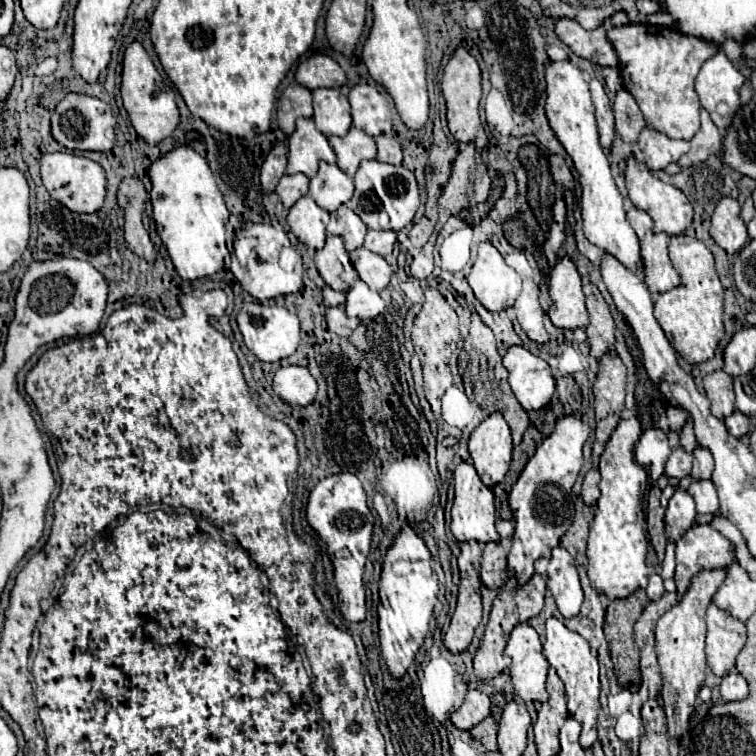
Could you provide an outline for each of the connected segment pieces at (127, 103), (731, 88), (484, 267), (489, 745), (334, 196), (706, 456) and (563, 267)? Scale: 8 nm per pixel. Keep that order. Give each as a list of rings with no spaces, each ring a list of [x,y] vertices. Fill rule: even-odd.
[[[139,42],[129,44],[125,50],[123,74],[121,74],[121,98],[123,98],[123,106],[129,114],[133,128],[145,142],[153,146],[169,138],[179,124],[179,110],[175,104],[175,94],[167,84],[163,84],[159,70],[153,66],[149,54],[143,50]]]
[[[723,48],[709,58],[695,80],[701,106],[711,114],[717,128],[729,128],[735,112],[739,110],[739,88],[745,76],[725,58]]]
[[[489,242],[479,246],[467,280],[475,292],[475,298],[489,312],[513,306],[521,292],[521,276],[505,264],[503,256]]]
[[[495,706],[495,712],[491,716],[487,716],[481,724],[477,724],[475,728],[469,730],[469,734],[479,740],[487,750],[495,752],[497,750],[497,730],[499,730],[499,712],[501,712],[501,706]]]
[[[319,162],[319,172],[311,178],[309,196],[327,212],[335,212],[353,196],[353,178],[349,178],[337,164]]]
[[[697,446],[697,450],[693,452],[691,478],[707,480],[707,478],[711,478],[711,472],[713,472],[713,456],[709,454],[709,450],[701,450],[701,446]]]
[[[561,258],[551,272],[549,294],[553,304],[549,318],[557,328],[585,328],[589,324],[585,296],[581,290],[581,276],[571,258]]]

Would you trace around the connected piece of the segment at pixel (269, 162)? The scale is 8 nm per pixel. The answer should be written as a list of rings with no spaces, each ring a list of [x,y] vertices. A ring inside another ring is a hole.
[[[277,144],[273,150],[267,154],[263,166],[261,166],[261,194],[269,194],[275,190],[277,182],[285,174],[287,166],[287,144]]]

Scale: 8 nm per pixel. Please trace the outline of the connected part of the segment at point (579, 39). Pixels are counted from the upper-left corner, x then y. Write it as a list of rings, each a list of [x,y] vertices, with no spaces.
[[[625,12],[613,14],[613,18],[605,20],[597,30],[583,30],[575,20],[561,18],[557,20],[555,32],[563,44],[567,44],[577,56],[591,60],[599,66],[617,66],[617,52],[607,40],[607,32],[613,26],[625,26],[629,24],[629,18]]]

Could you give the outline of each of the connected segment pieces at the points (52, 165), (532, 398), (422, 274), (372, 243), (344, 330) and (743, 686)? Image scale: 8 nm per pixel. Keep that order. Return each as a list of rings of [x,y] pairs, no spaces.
[[[65,152],[43,154],[43,158],[41,158],[41,178],[43,178],[43,184],[45,184],[47,192],[51,194],[51,198],[55,198],[57,202],[61,202],[63,206],[67,206],[73,212],[93,214],[103,206],[105,172],[97,162],[93,162],[89,158],[65,154]]]
[[[511,346],[503,356],[503,366],[509,372],[509,384],[519,404],[529,410],[541,410],[551,402],[555,392],[555,378],[549,364],[533,356],[523,346]]]
[[[429,238],[429,242],[423,246],[423,250],[413,258],[413,262],[411,262],[413,278],[425,280],[433,272],[433,244],[435,244],[435,238]]]
[[[367,230],[363,246],[379,256],[387,256],[391,254],[395,240],[397,240],[397,234],[391,230]]]
[[[339,306],[329,308],[327,314],[325,314],[325,318],[327,318],[327,324],[329,324],[329,330],[331,330],[331,332],[339,334],[341,338],[347,338],[347,336],[351,334],[349,318],[347,318],[347,314],[345,314],[343,308],[339,308]]]
[[[731,672],[723,678],[721,682],[721,696],[727,700],[727,702],[733,702],[733,700],[745,700],[747,694],[749,694],[749,684],[747,680],[739,674],[739,672]]]

